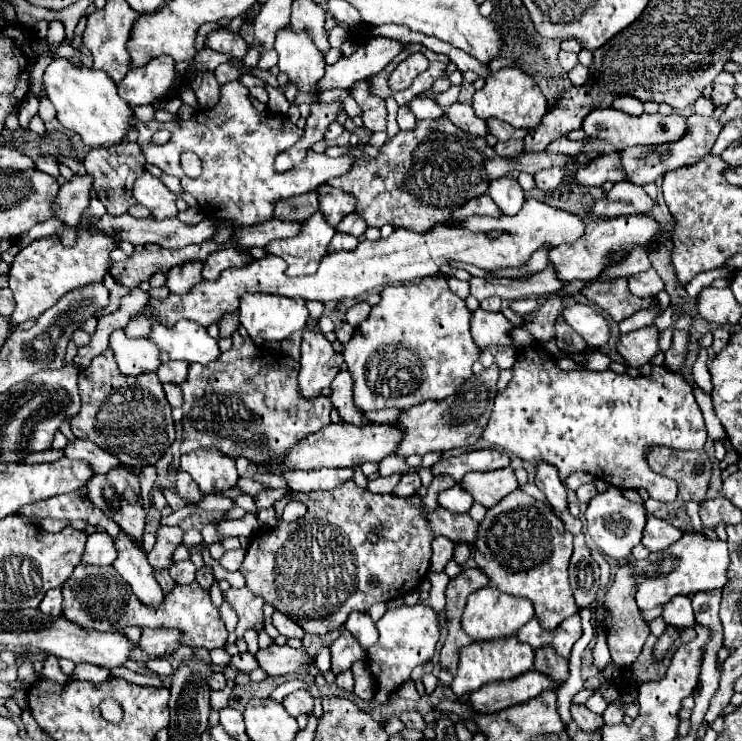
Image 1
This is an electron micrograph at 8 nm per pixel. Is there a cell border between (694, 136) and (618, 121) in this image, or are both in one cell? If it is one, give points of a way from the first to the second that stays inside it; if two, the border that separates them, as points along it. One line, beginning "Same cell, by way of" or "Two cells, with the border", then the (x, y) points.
Two cells, with the border (619, 152), (637, 145), (662, 145), (663, 143), (678, 141), (678, 138), (685, 134), (686, 119)

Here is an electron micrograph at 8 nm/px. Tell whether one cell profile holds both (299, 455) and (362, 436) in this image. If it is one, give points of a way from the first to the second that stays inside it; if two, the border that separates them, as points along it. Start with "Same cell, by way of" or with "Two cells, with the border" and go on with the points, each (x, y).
Same cell, by way of (330, 456)

